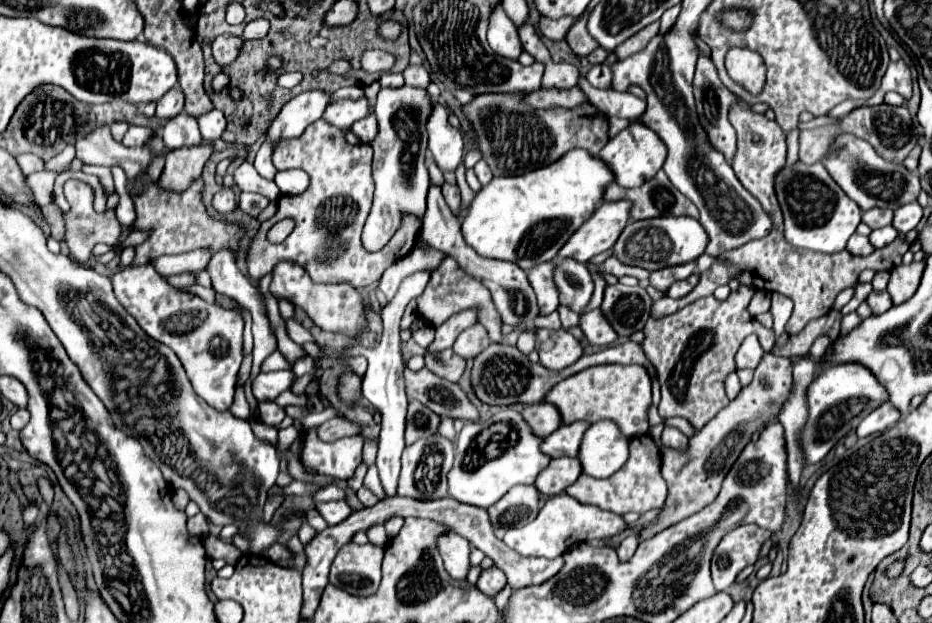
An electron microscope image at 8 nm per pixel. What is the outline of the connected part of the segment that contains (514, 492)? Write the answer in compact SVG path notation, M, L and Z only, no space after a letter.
M519 485L507 491L495 507L487 509L495 529L507 529L513 525L525 525L539 513L539 491L535 485Z

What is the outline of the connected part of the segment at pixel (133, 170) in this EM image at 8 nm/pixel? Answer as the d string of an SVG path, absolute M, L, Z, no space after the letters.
M109 127L95 129L85 139L77 141L77 157L81 157L87 165L103 165L103 167L121 167L127 175L127 181L133 183L141 179L147 167L153 161L153 153L145 147L125 147L117 143Z

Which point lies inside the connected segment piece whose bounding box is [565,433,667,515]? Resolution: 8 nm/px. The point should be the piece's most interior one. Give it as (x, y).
(639, 487)

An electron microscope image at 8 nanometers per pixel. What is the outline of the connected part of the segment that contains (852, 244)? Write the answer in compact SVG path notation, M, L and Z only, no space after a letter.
M853 235L851 239L849 239L849 243L847 243L847 251L849 253L855 253L855 255L869 255L869 253L873 253L875 249L871 247L871 243L867 241L867 237L861 237L861 235Z

